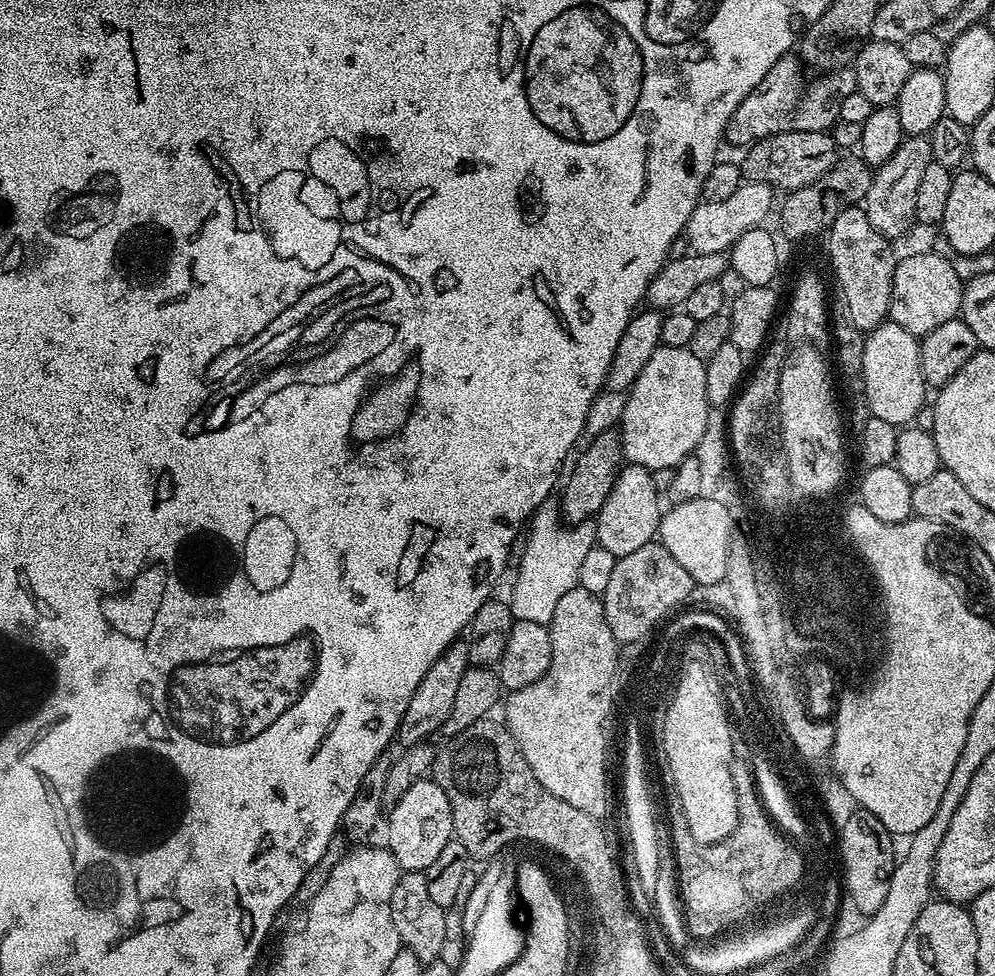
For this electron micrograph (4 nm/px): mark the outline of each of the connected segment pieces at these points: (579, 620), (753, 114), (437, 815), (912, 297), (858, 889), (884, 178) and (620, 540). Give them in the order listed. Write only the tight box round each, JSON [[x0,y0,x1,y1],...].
[[502,586,615,814],[727,55,856,146],[386,778,453,872],[888,252,965,338],[838,810,894,917],[862,135,932,238],[594,463,662,558]]

